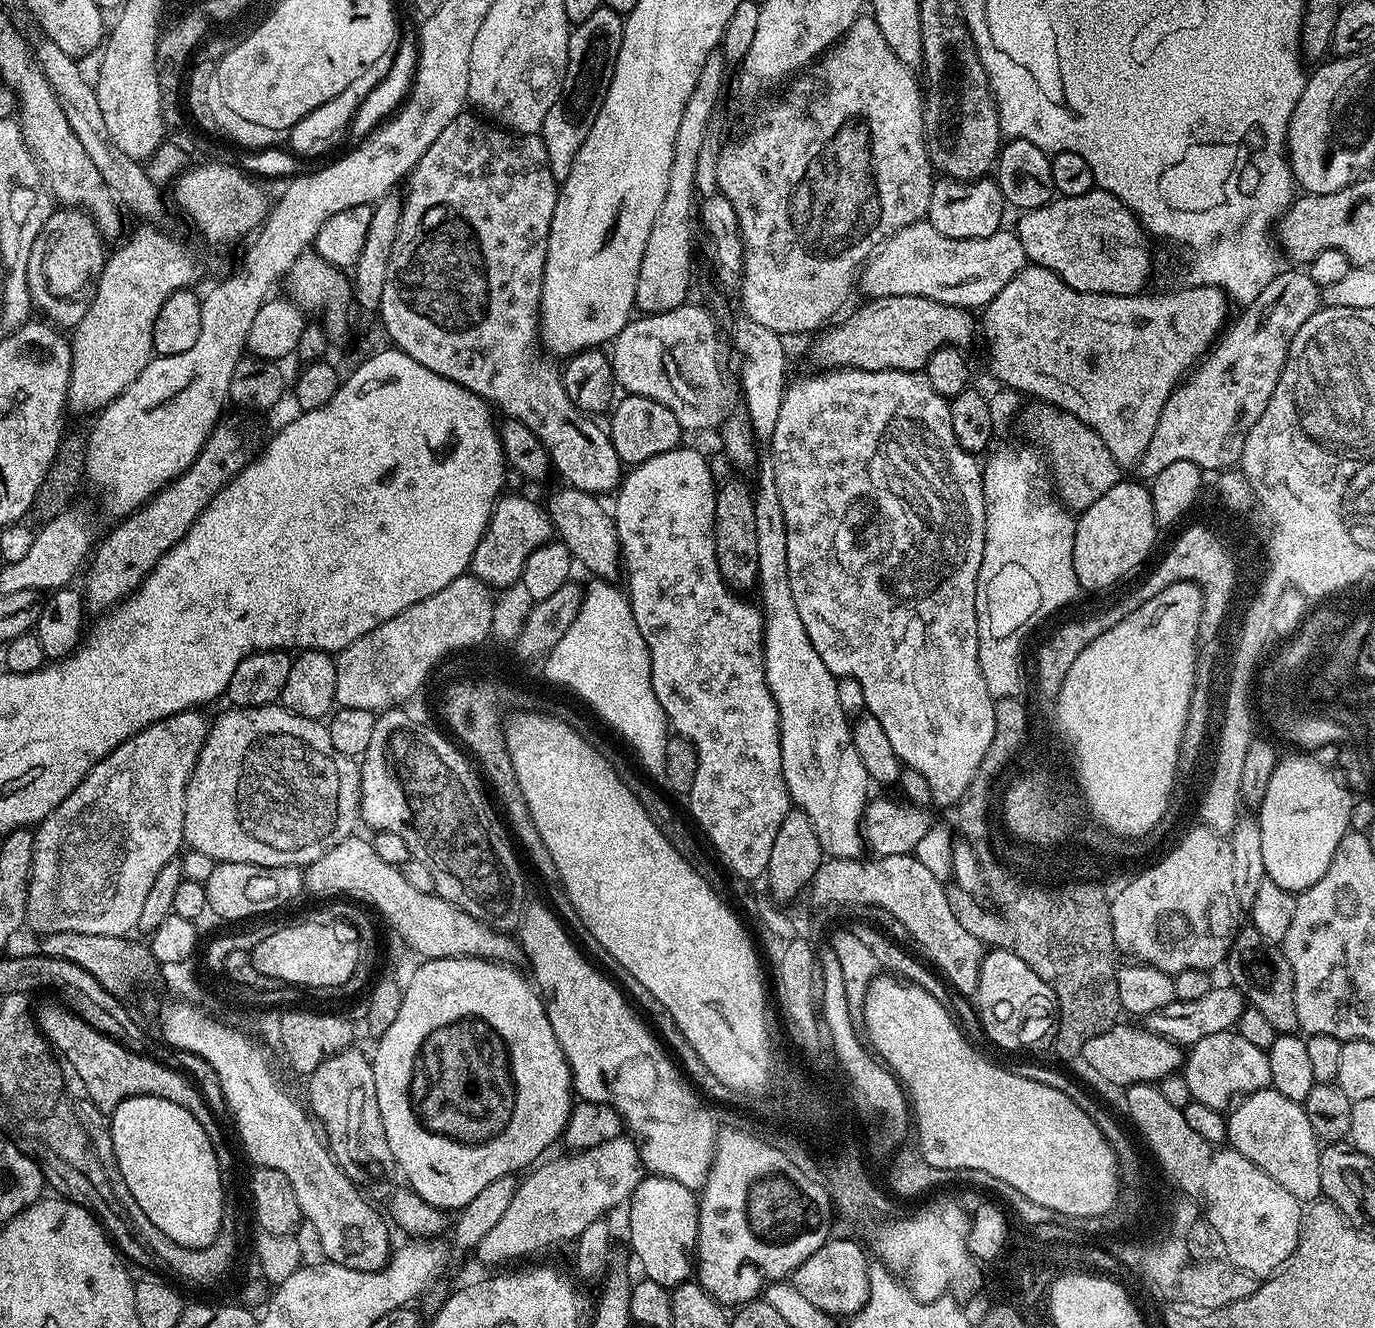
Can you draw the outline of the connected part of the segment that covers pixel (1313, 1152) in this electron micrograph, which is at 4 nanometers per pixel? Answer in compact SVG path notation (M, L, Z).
M1269 1086L1243 1097L1227 1113L1226 1119L1227 1143L1233 1150L1250 1158L1254 1166L1266 1170L1266 1174L1270 1174L1282 1190L1290 1190L1296 1200L1315 1202L1321 1199L1322 1177L1318 1175L1318 1162L1322 1144L1310 1124L1304 1104L1286 1098L1286 1094L1278 1094Z

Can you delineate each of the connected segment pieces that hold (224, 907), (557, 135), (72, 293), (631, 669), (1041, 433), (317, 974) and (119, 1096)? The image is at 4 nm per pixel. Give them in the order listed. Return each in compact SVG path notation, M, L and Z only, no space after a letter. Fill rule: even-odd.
M246 862L217 863L214 874L204 883L211 915L224 920L244 920L247 916L260 916L288 904L301 891L305 891L304 872L299 867L267 868Z
M601 6L594 10L594 14L590 14L590 18L586 18L586 22L571 29L568 69L564 75L561 92L539 130L546 146L546 154L550 158L550 170L557 182L563 182L570 174L574 158L578 158L578 150L582 150L582 142L586 142L586 134L590 134L590 126L594 126L598 110L602 110L606 90L610 90L610 82L614 78L618 50L622 46L624 21L625 17Z
M65 207L52 211L38 238L34 238L34 250L30 250L28 293L35 311L45 312L45 317L61 329L75 329L94 302L106 259L104 247L106 241L87 212Z
M599 578L591 582L592 585L584 588L584 601L578 610L578 618L574 618L570 630L562 634L558 646L554 646L543 661L544 672L554 683L577 692L636 751L641 769L644 767L648 772L663 773L670 725L654 694L650 654L642 638L642 630L638 630L638 622L634 622L632 605L629 604L627 595L621 589L619 592L615 583Z
M1036 402L1033 405L1024 412L1024 432L1030 439L1037 440L1032 442L1046 453L1050 480L1052 476L1056 483L1055 495L1060 503L1073 513L1085 512L1091 504L1098 502L1098 498L1102 498L1102 494L1106 494L1106 490L1110 490L1110 486L1120 483L1122 469L1110 450L1106 450L1095 428L1087 428L1079 418L1052 407L1051 403Z
M305 919L304 924L288 924L276 926L274 934L264 937L250 951L254 966L264 975L271 978L281 979L284 985L299 986L301 989L312 988L318 990L322 986L338 986L346 982L354 974L355 968L359 966L362 955L361 935L356 931L354 924L345 923L342 920L335 920L330 925L315 923Z
M60 1002L44 1004L40 1009L37 1007L34 1015L40 1032L62 1057L63 1063L82 1078L85 1094L100 1112L111 1114L126 1098L148 1096L148 1088L124 1088L124 1051L128 1049L127 1045L91 1028L76 1012Z

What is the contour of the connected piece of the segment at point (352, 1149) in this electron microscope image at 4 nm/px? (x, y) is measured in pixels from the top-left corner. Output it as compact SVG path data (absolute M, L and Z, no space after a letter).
M344 1048L323 1060L307 1077L306 1099L311 1115L318 1121L326 1137L328 1151L346 1178L350 1178L357 1186L362 1183L362 1162L370 1156L386 1158L386 1148L390 1148L390 1142L386 1142L386 1130L382 1130L382 1114L378 1110L378 1090L374 1090L372 1061L367 1055L364 1057L358 1048Z

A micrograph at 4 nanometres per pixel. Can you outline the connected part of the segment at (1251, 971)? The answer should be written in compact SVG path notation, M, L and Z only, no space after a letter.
M1251 926L1241 927L1237 932L1232 948L1228 951L1226 969L1228 968L1229 981L1236 982L1239 976L1248 976L1248 981L1242 984L1244 999L1254 1010L1258 1010L1274 1026L1277 1034L1296 1034L1300 1032L1300 1023L1298 1022L1298 1006L1294 1006L1294 970L1290 970L1290 962L1284 956L1283 947L1266 942L1262 934Z

